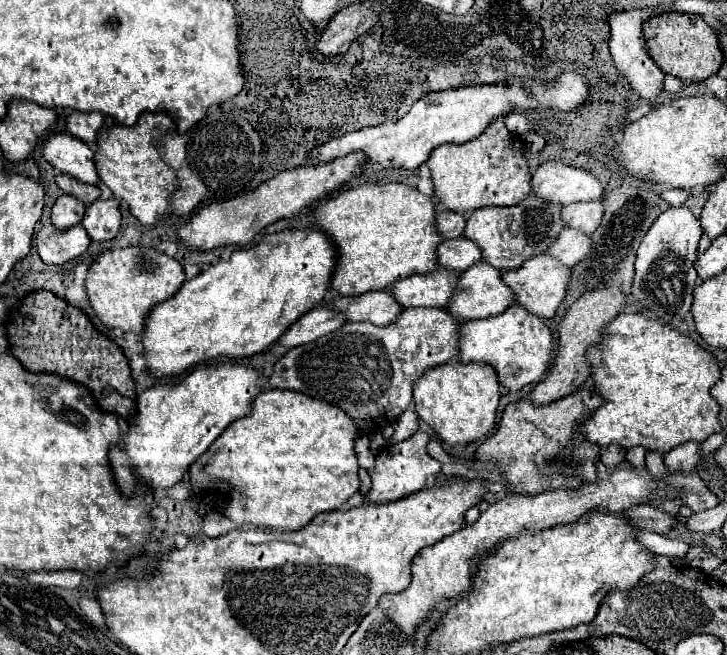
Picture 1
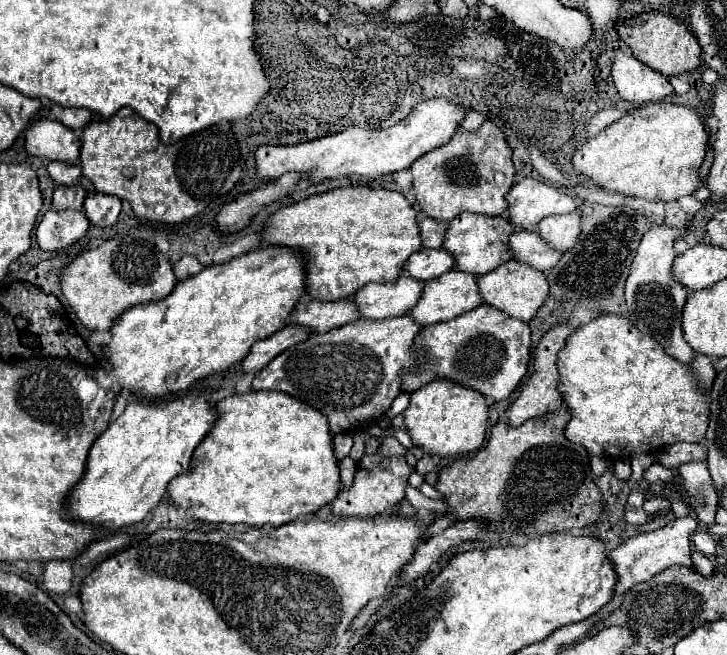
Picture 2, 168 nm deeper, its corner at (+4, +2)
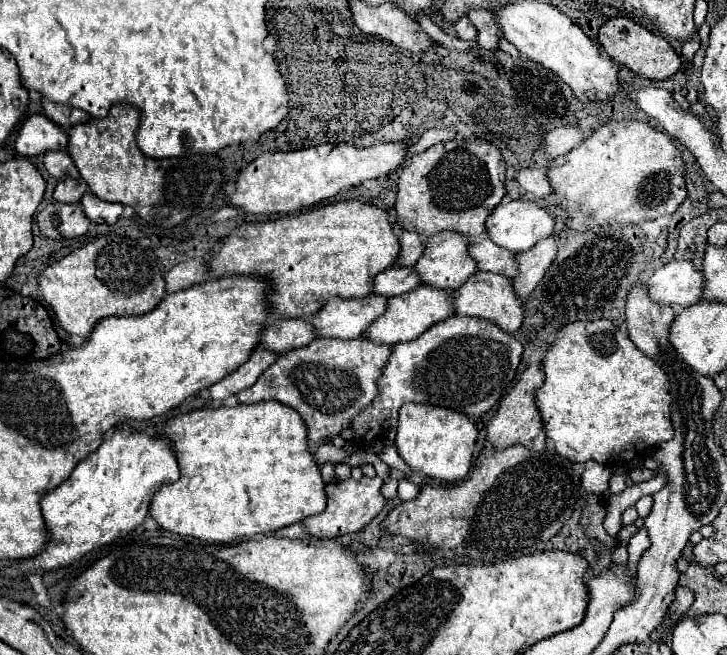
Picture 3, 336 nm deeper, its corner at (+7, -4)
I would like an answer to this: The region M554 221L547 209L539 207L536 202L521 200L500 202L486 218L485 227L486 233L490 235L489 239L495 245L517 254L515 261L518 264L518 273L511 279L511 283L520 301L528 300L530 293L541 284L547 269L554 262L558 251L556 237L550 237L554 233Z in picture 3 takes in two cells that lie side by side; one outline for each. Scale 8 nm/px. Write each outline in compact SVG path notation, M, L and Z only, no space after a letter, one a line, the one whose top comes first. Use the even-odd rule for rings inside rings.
M511 200L507 203L502 201L490 216L486 218L485 227L489 239L514 254L524 253L532 249L538 241L547 239L554 233L554 217L547 209L539 207L532 201Z
M548 237L538 241L532 249L517 254L515 261L518 264L518 273L511 279L511 283L520 301L526 302L534 288L541 284L557 251L556 237Z

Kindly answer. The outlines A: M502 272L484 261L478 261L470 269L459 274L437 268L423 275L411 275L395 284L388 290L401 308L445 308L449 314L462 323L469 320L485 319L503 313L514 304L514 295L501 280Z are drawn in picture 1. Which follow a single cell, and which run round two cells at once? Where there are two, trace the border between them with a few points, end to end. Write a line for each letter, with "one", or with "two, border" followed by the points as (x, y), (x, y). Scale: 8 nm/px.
A: two, border (460, 274), (454, 291), (444, 307)

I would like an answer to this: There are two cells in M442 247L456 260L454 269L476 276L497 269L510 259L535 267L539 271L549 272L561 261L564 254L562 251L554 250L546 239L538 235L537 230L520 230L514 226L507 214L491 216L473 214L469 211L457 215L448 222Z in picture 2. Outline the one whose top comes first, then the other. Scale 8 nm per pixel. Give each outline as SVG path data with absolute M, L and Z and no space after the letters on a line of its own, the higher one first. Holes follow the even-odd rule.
M466 211L448 222L442 247L449 251L449 254L453 255L456 260L454 269L481 276L497 269L506 261L514 259L514 254L510 252L507 241L510 235L519 230L520 228L510 222L507 214L491 216Z
M537 230L514 232L510 235L507 246L516 261L543 272L549 272L555 267L564 254L562 251L554 250L546 239L538 235Z

